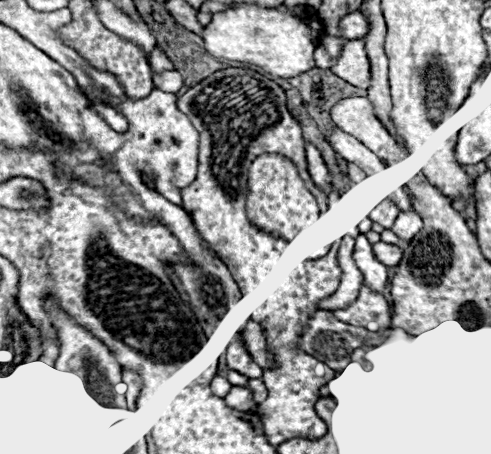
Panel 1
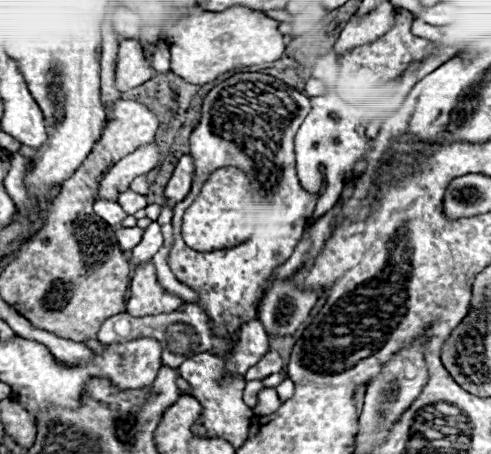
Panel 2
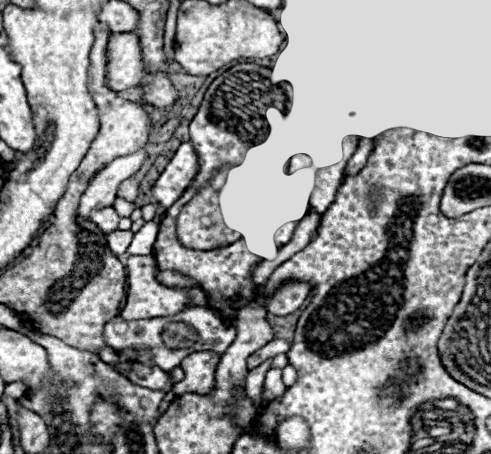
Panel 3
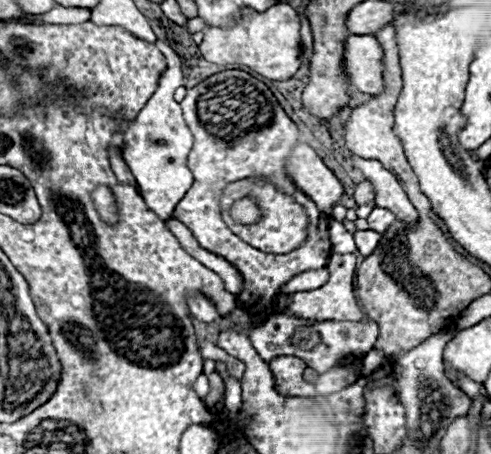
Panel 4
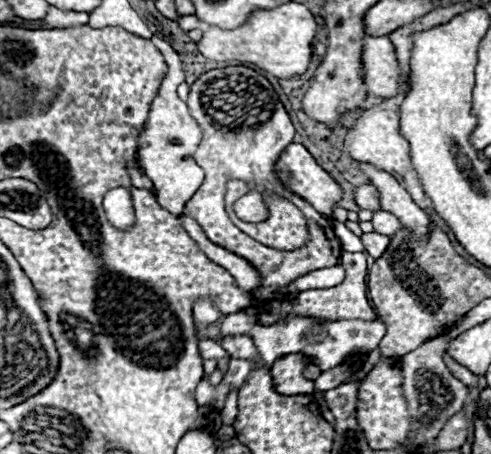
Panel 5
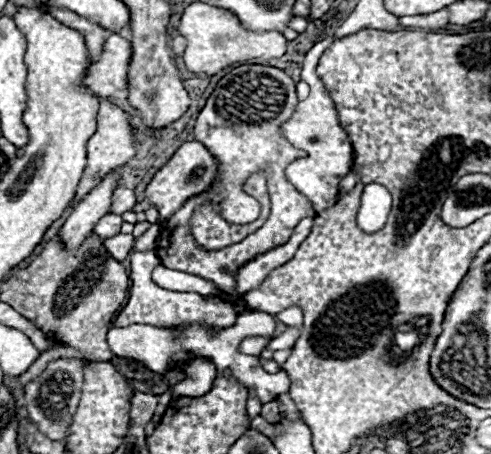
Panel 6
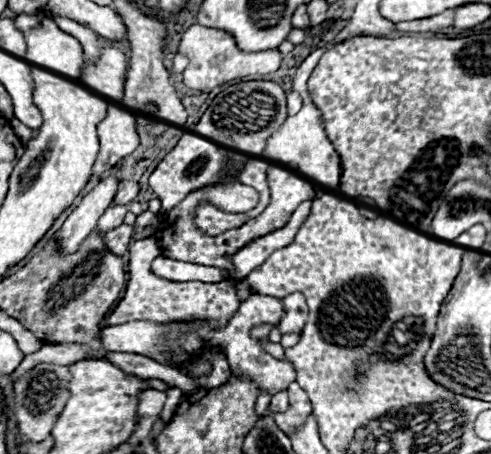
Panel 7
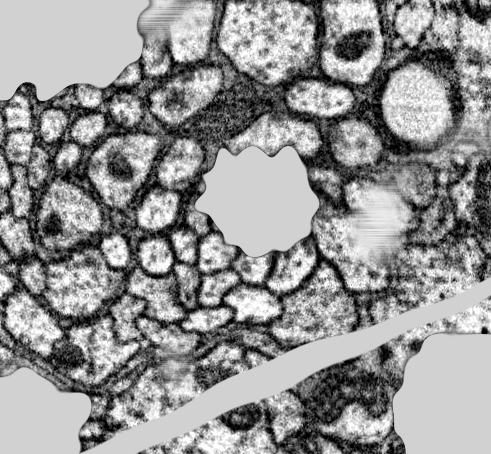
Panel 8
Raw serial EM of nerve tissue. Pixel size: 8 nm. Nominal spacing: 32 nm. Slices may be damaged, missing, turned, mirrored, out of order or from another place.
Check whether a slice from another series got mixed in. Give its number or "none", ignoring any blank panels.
8

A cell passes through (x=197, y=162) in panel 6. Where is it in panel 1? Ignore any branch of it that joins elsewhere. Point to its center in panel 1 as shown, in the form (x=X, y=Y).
(x=318, y=170)

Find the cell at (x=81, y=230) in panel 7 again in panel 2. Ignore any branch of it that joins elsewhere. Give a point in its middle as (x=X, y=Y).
(x=117, y=178)

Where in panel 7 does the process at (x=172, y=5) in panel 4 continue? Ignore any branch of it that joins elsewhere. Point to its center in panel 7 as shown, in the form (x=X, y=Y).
(x=316, y=10)

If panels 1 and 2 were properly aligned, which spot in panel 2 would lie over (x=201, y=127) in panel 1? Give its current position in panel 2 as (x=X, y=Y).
(x=292, y=131)

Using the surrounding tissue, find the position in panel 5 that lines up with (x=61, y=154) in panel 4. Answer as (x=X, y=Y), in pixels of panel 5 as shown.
(x=73, y=165)

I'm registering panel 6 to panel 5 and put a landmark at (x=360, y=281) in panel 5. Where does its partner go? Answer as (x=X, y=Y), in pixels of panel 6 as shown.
(x=136, y=284)

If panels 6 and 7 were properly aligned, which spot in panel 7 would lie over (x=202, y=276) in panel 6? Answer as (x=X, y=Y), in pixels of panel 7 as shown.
(x=202, y=264)

